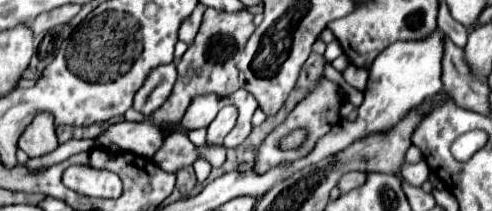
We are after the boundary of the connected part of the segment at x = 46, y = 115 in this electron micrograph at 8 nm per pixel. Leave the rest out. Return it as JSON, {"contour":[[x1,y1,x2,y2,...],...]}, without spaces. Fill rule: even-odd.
{"contour":[[39,111,31,125,25,127,21,135,21,149,29,157,39,157,43,153,49,153,57,147,57,135,55,135,55,121,49,111]]}

